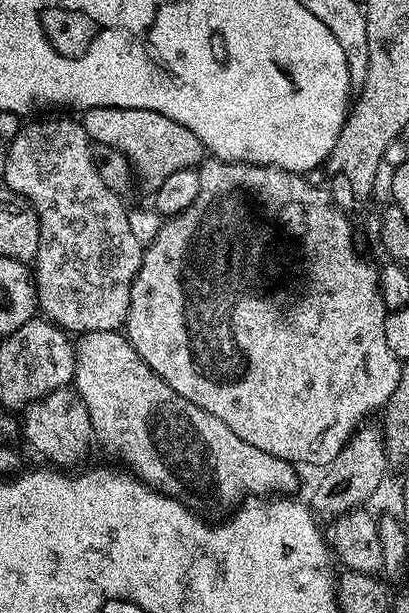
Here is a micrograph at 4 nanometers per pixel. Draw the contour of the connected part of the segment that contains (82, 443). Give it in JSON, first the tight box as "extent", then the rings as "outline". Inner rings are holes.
{"extent":[21,388,93,468],"outline":[[[74,388],[54,390],[39,398],[22,411],[21,434],[27,437],[27,442],[39,454],[48,458],[55,468],[79,468],[84,465],[87,453],[93,447],[91,421],[89,412]],[[79,466],[79,467],[71,467]]]}

